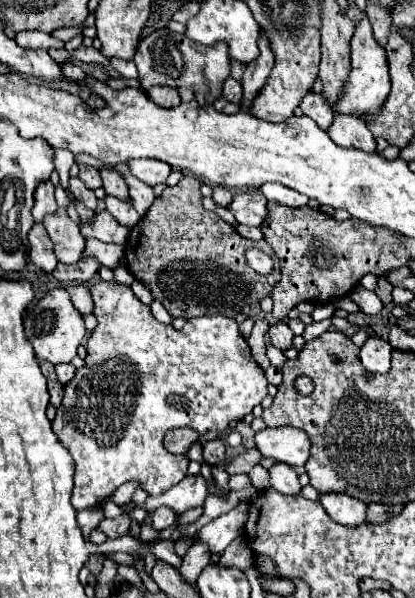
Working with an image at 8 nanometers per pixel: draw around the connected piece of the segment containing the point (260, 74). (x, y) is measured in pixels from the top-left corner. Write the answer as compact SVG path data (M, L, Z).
M266 33L260 35L258 39L258 49L260 55L258 59L254 59L254 63L246 65L244 77L242 77L242 89L244 89L244 99L242 99L242 107L248 111L252 99L256 97L256 93L262 89L272 65L274 65L274 53L270 47L270 39L266 37Z

